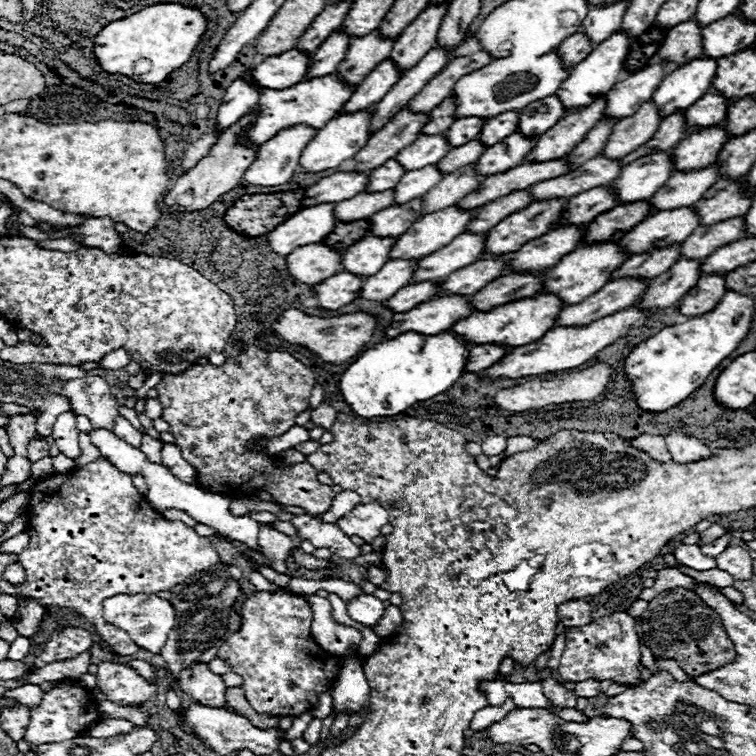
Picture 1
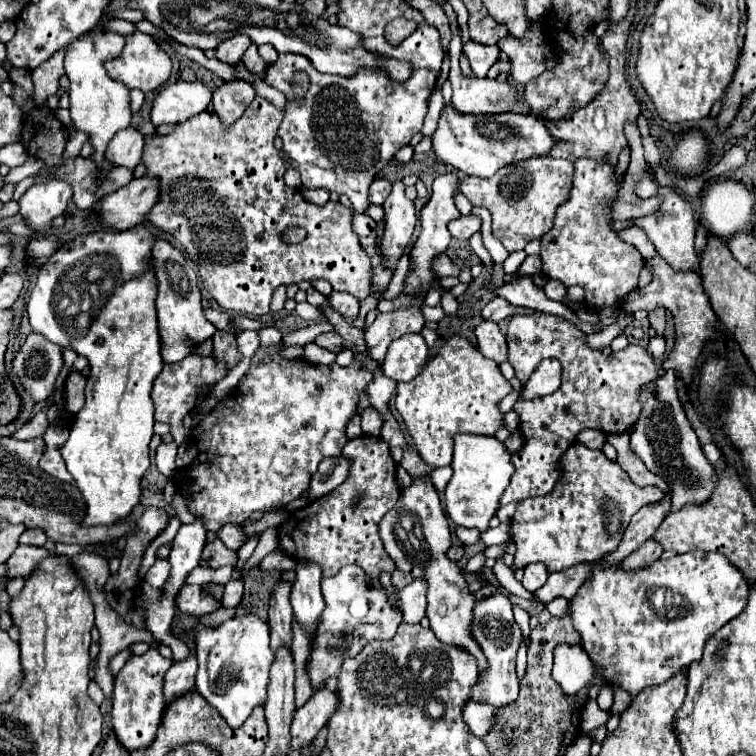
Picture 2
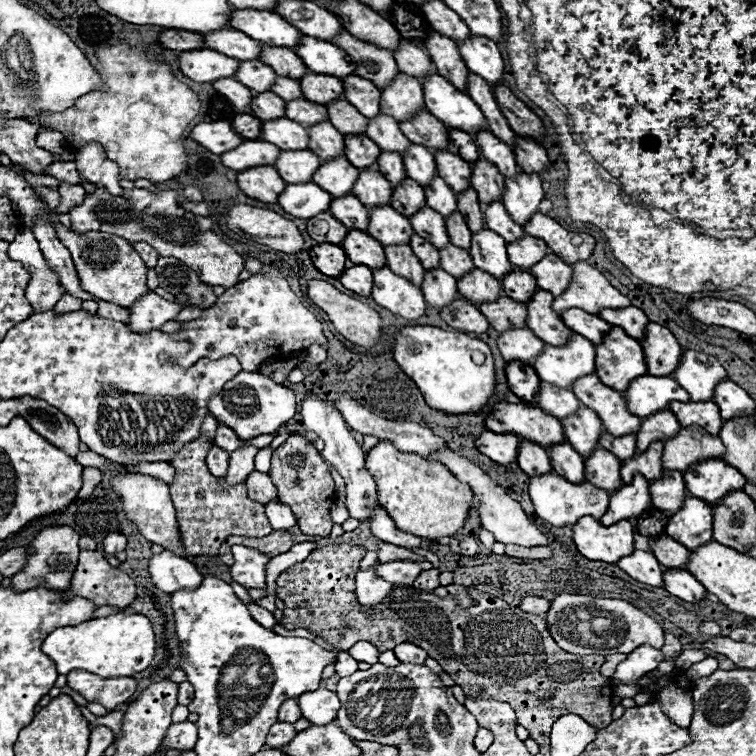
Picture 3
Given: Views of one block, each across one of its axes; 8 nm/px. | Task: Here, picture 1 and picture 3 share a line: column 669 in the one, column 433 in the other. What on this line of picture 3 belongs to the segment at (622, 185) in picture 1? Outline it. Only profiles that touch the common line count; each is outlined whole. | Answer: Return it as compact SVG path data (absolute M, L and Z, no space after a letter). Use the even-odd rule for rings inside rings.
M412 144L412 150L402 156L408 178L416 180L420 186L428 186L430 180L438 174L436 170L436 160L434 154L426 146L416 146Z

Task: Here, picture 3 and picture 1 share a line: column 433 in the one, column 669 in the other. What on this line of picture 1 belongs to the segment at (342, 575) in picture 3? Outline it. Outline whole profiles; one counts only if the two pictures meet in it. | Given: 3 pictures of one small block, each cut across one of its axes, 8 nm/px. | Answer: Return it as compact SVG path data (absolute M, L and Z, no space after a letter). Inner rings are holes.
M674 588L664 596L656 596L648 602L646 612L642 614L644 644L654 652L654 658L674 658L680 662L682 670L696 678L714 668L722 668L728 662L734 662L736 650L724 632L722 620L714 610L710 610L696 592L688 588Z

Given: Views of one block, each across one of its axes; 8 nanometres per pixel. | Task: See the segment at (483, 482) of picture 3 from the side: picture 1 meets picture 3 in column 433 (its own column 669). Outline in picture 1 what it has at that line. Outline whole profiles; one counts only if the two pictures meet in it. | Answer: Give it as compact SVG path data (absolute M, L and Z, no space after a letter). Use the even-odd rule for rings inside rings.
M640 434L636 438L630 440L630 444L646 454L650 454L650 458L654 458L656 462L670 462L670 452L666 448L664 436L652 436L652 434Z

